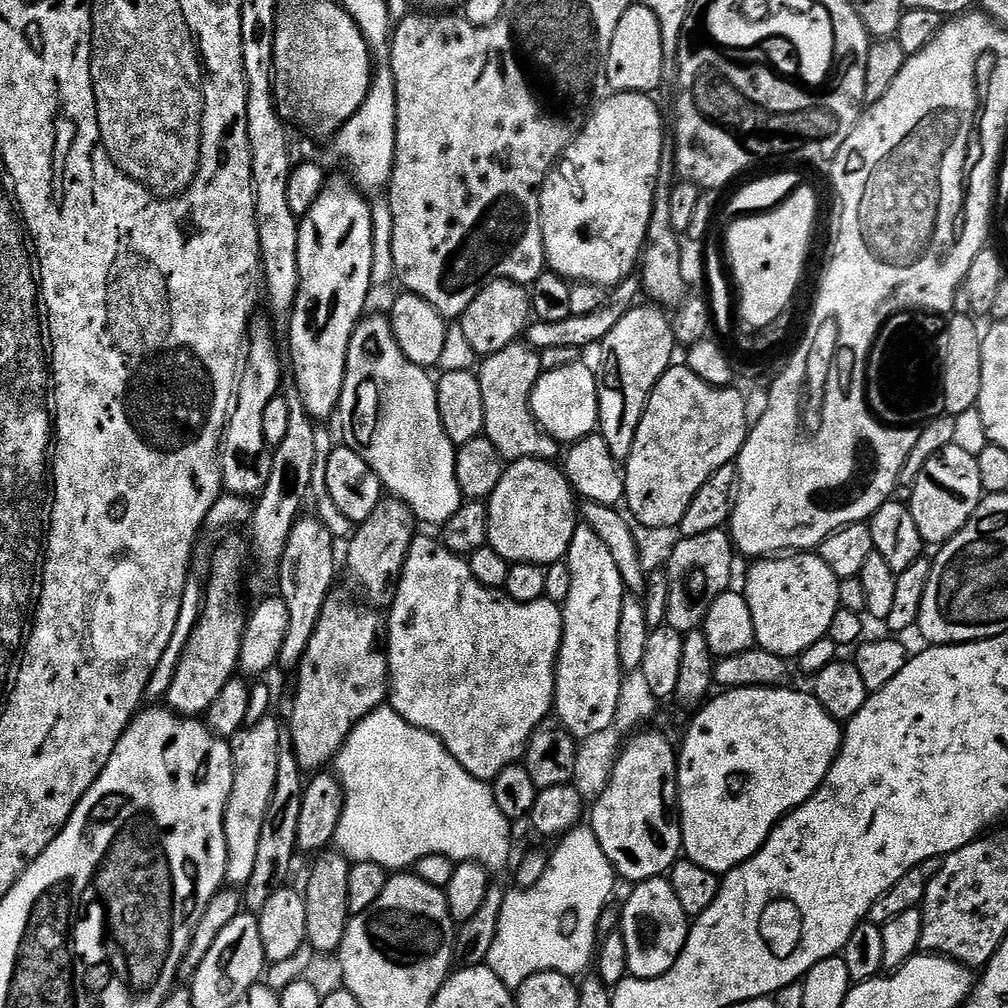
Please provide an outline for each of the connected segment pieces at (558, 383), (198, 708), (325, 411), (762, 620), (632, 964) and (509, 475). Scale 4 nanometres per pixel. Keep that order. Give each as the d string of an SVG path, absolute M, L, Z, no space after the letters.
M584 362L541 371L532 391L532 416L545 432L551 434L558 442L564 443L565 440L565 445L568 446L593 435L600 423L597 379L597 373L593 369L591 372Z
M232 534L221 541L212 554L210 563L210 575L206 580L206 591L204 593L203 612L196 629L190 634L189 644L178 662L178 668L171 673L172 685L168 688L167 707L171 711L193 718L207 713L208 707L222 694L222 686L226 686L228 680L237 675L240 662L240 643L244 637L244 626L246 623L245 613L240 613L240 583L244 580L244 563L250 560L250 548L245 537Z
M329 179L325 183L324 188L317 196L317 200L313 202L309 210L299 221L300 229L298 230L298 274L300 275L300 285L298 286L298 294L294 302L294 310L292 311L292 318L286 325L288 331L288 348L292 351L292 372L296 375L296 384L294 384L295 391L299 392L300 400L304 404L308 415L312 417L313 421L321 422L327 416L335 417L337 415L340 399L342 398L343 382L346 381L347 368L347 351L350 349L350 342L352 341L352 332L356 325L360 323L362 317L365 315L364 303L368 300L368 291L372 288L372 270L374 270L373 260L375 258L375 246L372 242L372 222L371 222L371 208L372 205L361 193L356 191L355 184L344 180Z
M780 554L775 558L760 558L744 580L742 594L750 606L750 618L754 618L756 644L770 654L785 658L799 658L810 646L827 637L830 624L840 606L840 579L822 562L819 554Z
M655 876L643 880L631 889L628 901L624 904L624 917L618 924L618 930L624 935L628 976L637 980L653 980L666 974L682 954L688 941L690 918L674 894L671 879Z
M513 460L505 467L504 477L492 491L488 506L488 544L502 558L513 564L538 564L547 566L563 561L568 555L574 530L578 526L576 508L572 505L572 485L555 463L546 460Z

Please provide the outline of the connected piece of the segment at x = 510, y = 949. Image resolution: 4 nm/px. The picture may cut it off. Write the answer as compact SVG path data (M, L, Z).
M575 827L557 844L560 845L556 849L551 849L548 869L539 882L523 890L509 891L502 902L497 936L486 966L513 990L535 972L561 972L563 976L579 977L579 972L593 963L598 948L596 927L618 885L612 863L602 854L602 846L598 846L591 827Z

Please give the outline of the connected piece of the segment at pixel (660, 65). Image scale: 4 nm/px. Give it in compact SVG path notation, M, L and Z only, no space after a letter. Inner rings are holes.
M638 2L625 10L612 39L606 45L602 72L608 75L608 84L612 87L609 89L613 93L655 93L655 88L666 79L666 57L662 46L662 30L658 18L654 18L654 10L646 10L646 6Z

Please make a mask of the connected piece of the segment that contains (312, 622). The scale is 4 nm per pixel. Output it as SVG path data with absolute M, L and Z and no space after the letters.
M301 515L289 534L285 550L280 562L278 575L278 595L286 602L286 610L290 610L290 630L286 630L286 642L282 642L280 652L292 652L296 648L296 656L304 657L306 646L318 626L318 618L322 614L322 606L334 591L332 583L336 580L336 546L337 541L315 515Z

